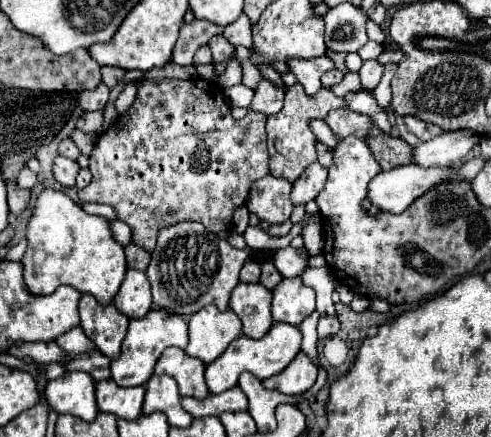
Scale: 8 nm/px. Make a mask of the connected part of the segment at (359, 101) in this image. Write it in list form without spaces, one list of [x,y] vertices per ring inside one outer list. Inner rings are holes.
[[[366,89],[350,91],[350,93],[344,95],[344,101],[346,101],[346,109],[356,111],[356,113],[364,113],[364,115],[372,117],[374,119],[374,125],[380,131],[384,131],[384,133],[390,133],[392,131],[392,125],[388,123],[384,109],[376,103],[372,91],[366,91]]]

